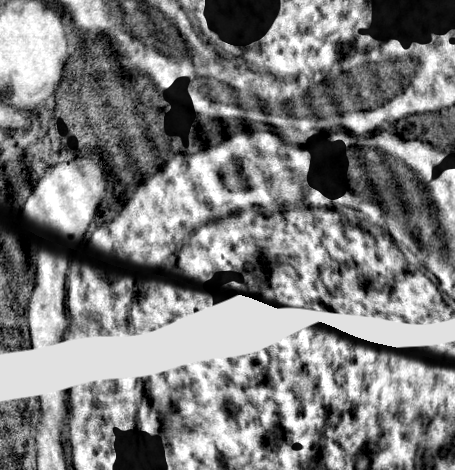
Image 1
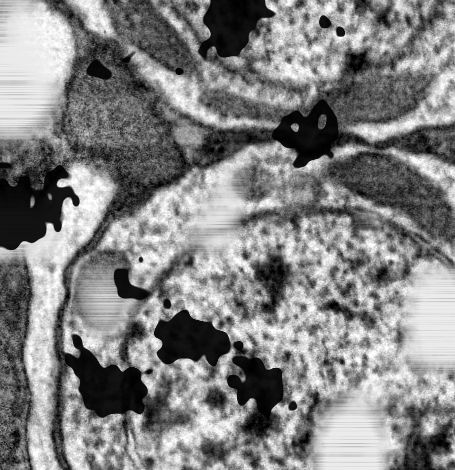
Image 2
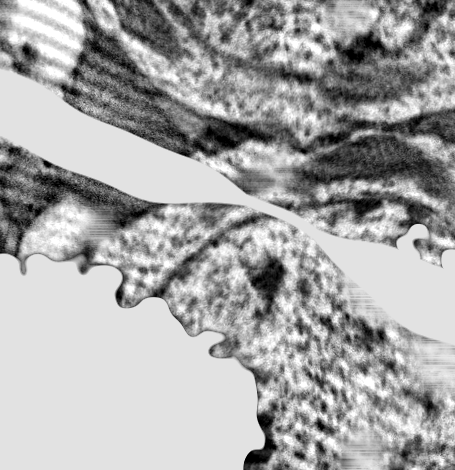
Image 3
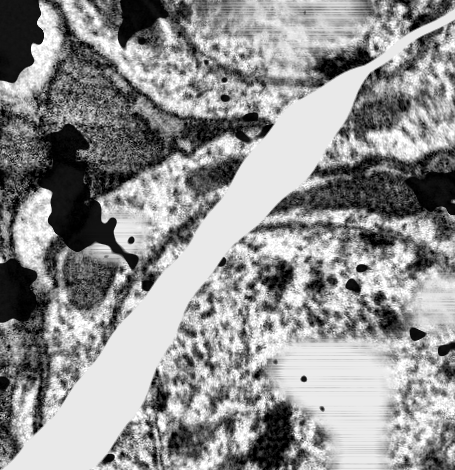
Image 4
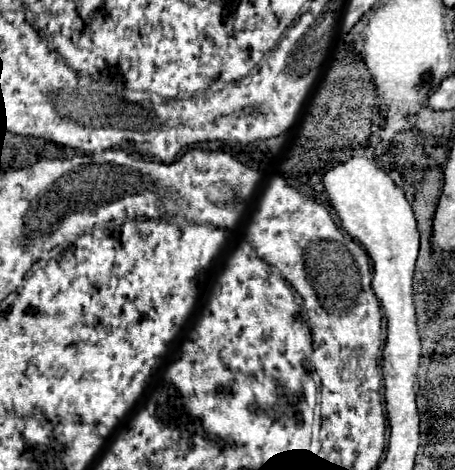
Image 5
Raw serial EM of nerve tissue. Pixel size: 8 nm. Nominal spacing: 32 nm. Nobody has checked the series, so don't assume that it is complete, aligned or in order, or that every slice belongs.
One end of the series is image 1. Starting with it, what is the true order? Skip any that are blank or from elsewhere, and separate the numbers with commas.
1, 2, 5, 3, 4

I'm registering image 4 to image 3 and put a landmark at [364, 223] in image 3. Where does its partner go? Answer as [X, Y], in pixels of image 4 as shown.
[374, 256]

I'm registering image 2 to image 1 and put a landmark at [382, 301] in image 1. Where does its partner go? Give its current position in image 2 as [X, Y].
[395, 287]

